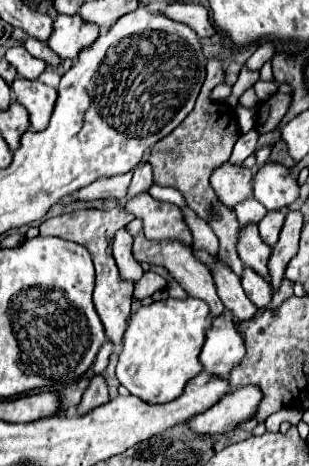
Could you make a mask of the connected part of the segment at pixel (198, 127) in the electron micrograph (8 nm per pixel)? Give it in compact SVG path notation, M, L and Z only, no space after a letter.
M209 59L205 71L207 71L207 77L205 77L201 93L195 101L193 113L185 121L181 121L181 125L177 129L173 129L173 133L169 133L169 137L163 137L161 141L157 141L157 145L153 145L149 163L153 165L153 181L161 187L179 189L183 193L187 205L201 219L205 219L209 223L213 233L219 237L219 255L217 257L221 261L225 261L225 265L229 265L229 269L233 269L233 273L237 273L241 277L245 267L237 255L237 237L239 237L237 215L233 209L225 209L225 205L217 199L217 195L213 193L213 189L209 185L209 177L211 177L213 169L217 169L219 165L223 165L229 159L231 149L239 137L239 127L237 127L237 119L235 119L235 109L227 107L225 103L209 101L211 89L223 81L221 63L217 59Z

